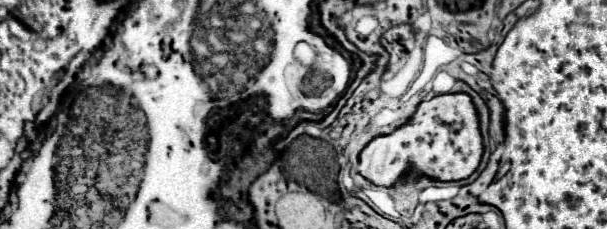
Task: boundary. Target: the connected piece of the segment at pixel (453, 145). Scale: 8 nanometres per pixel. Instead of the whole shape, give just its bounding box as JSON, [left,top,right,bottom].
[357,92,483,188]

